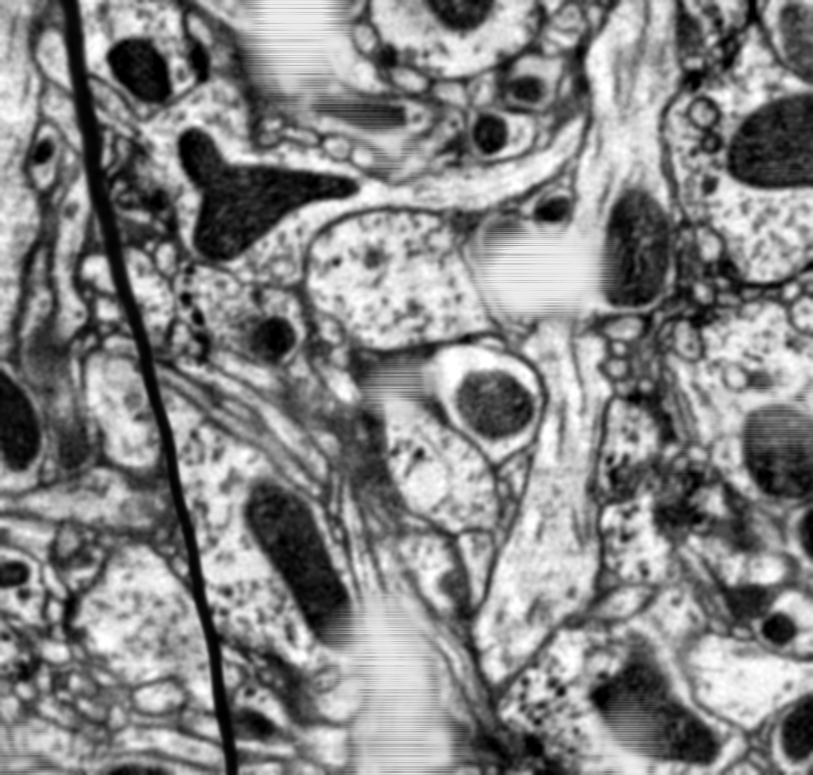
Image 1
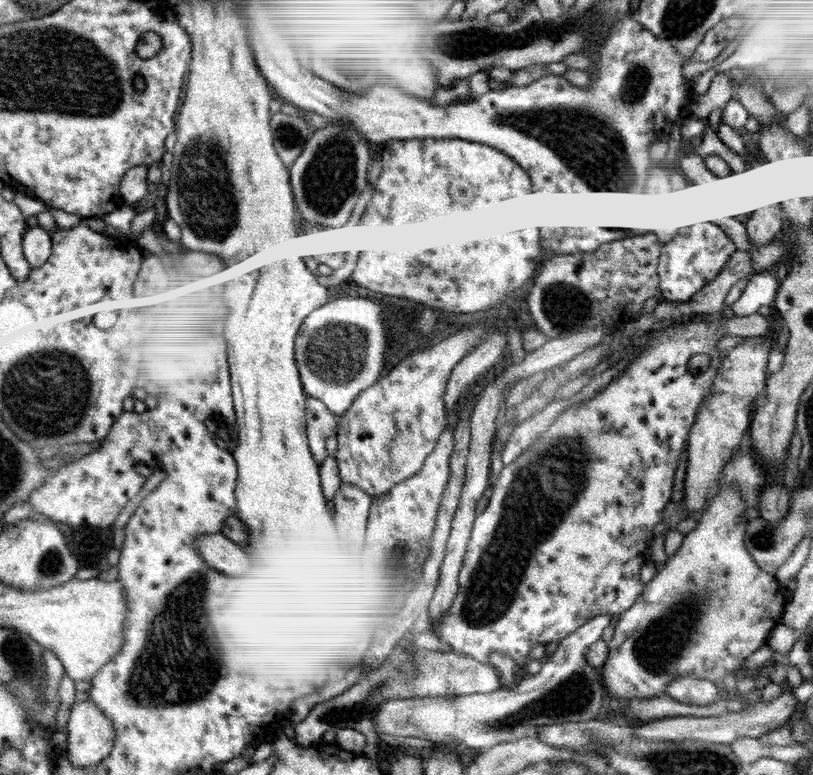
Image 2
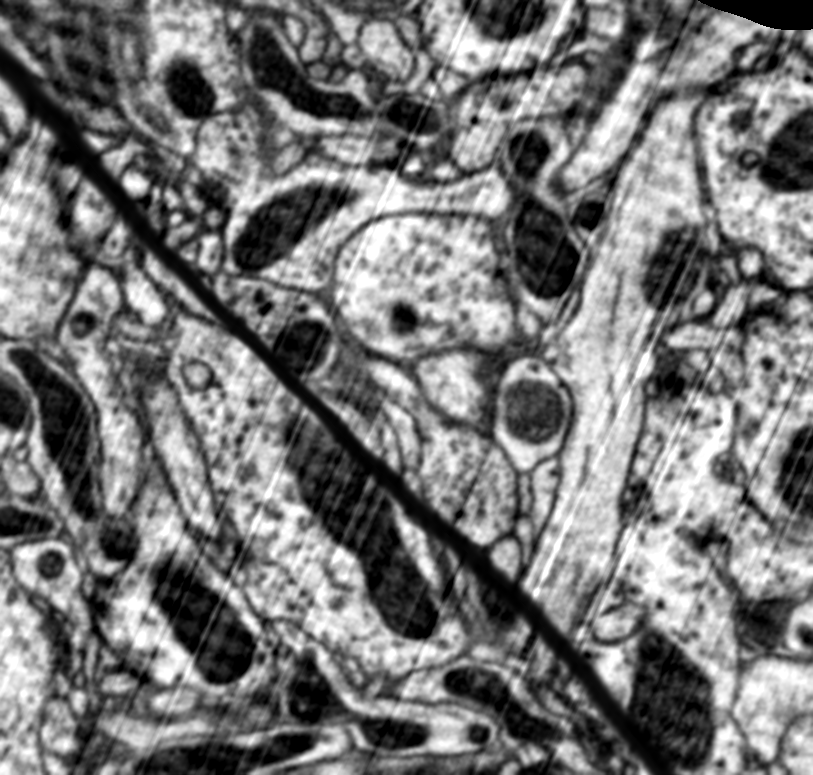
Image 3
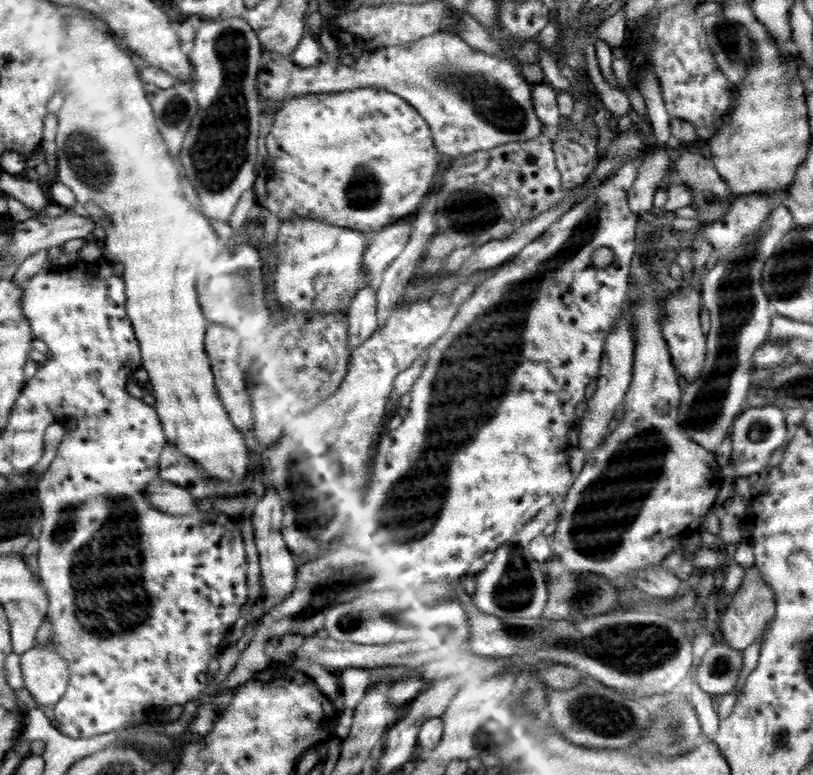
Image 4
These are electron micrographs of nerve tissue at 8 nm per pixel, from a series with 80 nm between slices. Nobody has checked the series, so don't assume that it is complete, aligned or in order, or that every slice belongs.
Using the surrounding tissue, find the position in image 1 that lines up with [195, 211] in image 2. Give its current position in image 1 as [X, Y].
[644, 277]

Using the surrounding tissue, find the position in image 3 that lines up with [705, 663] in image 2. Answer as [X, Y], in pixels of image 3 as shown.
[175, 667]

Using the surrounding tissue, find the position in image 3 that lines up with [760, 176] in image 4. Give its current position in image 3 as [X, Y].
[28, 308]

